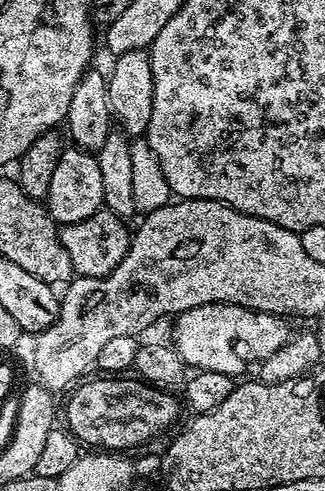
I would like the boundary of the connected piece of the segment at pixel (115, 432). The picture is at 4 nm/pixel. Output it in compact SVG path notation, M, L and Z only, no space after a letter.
M134 377L97 378L75 386L66 405L65 424L81 444L120 453L148 442L175 421L180 401L173 392L157 389Z

